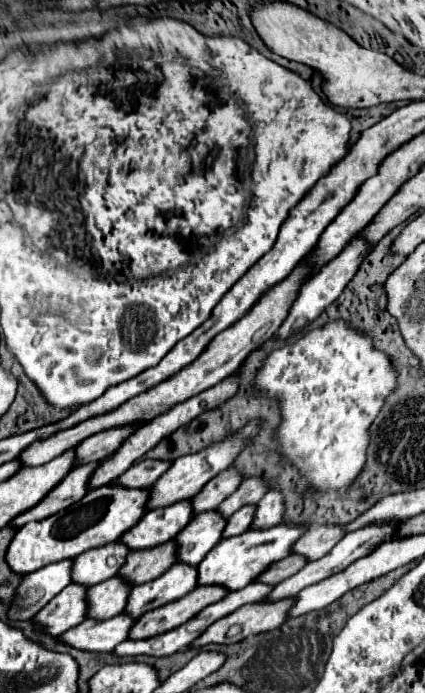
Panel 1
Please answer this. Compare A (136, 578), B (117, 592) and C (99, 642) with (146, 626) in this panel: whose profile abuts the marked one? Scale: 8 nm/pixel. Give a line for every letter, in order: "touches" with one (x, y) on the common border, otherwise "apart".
A: apart
B: apart
C: touches (131, 628)

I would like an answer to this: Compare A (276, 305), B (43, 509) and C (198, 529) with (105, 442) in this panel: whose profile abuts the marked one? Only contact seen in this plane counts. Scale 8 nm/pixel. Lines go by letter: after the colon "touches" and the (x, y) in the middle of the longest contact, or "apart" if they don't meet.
A: touches (108, 428)
B: touches (88, 462)
C: apart

